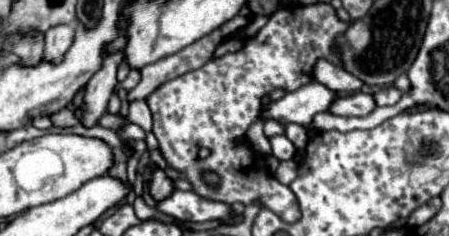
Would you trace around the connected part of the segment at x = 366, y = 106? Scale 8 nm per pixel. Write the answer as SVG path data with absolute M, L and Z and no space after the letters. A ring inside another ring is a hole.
M355 91L345 97L335 97L335 101L329 105L327 113L343 115L343 117L365 117L375 109L375 101L371 95L363 91Z

